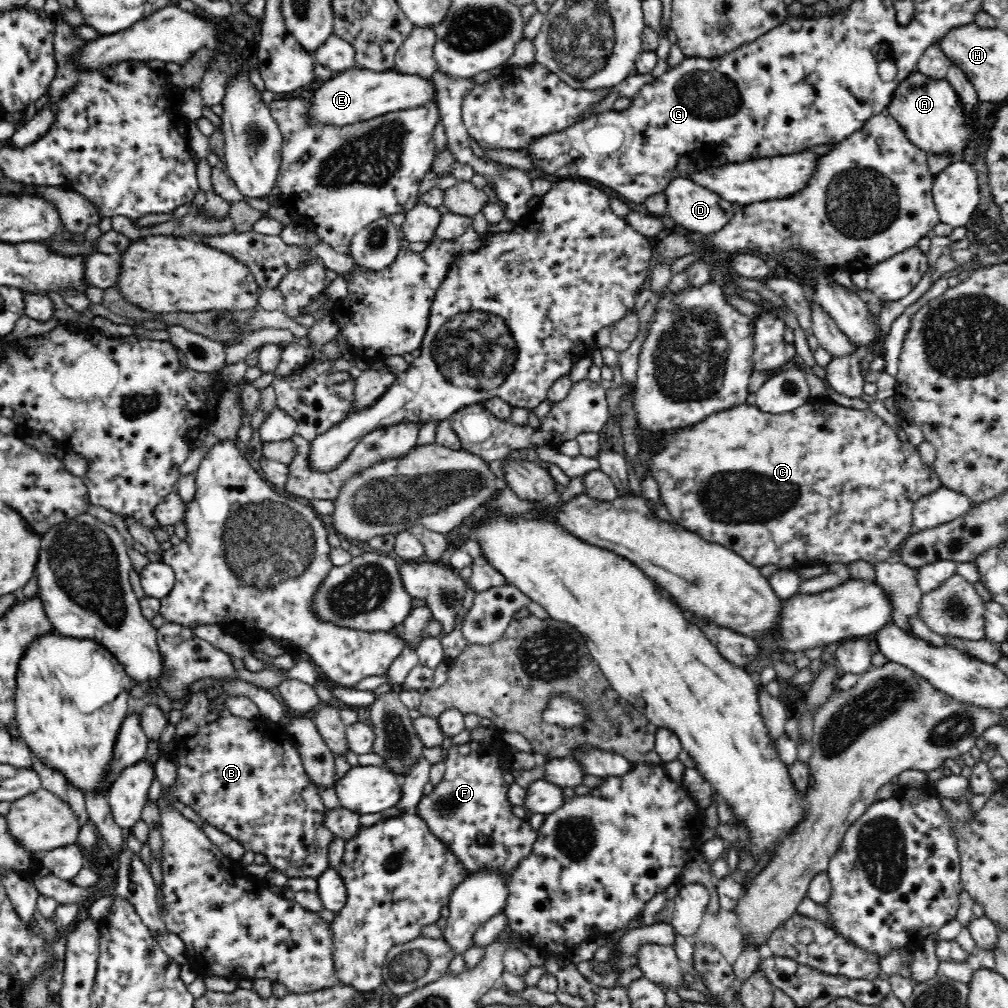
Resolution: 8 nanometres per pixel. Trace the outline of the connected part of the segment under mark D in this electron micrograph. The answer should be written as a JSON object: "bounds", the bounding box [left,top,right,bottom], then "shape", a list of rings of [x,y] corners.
{"bounds":[664,176,735,235],"shape":[[[676,176],[669,182],[664,194],[667,198],[669,216],[675,220],[675,224],[682,226],[688,232],[694,232],[694,234],[709,235],[712,232],[718,232],[732,220],[735,214],[731,202],[681,176]]]}

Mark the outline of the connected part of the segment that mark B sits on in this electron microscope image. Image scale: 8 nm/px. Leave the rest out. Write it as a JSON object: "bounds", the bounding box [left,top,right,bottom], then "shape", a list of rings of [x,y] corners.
{"bounds":[168,713,334,878],"shape":[[[229,713],[200,727],[192,736],[176,737],[176,742],[171,761],[177,767],[177,780],[173,787],[168,787],[169,796],[177,796],[176,800],[190,806],[206,823],[238,840],[245,849],[266,855],[273,870],[283,872],[286,878],[316,878],[329,868],[328,845],[334,834],[323,825],[327,808],[318,797],[317,784],[308,778],[294,748],[292,756],[288,756],[278,740],[270,738],[262,726],[258,728],[250,719]]]}

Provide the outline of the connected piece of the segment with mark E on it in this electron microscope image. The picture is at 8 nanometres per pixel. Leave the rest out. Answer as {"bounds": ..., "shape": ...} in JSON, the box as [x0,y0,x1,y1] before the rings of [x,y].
{"bounds":[304,68,437,128],"shape":[[[364,68],[346,69],[335,73],[330,80],[323,82],[308,98],[308,112],[304,119],[309,126],[331,126],[332,128],[368,121],[390,112],[408,110],[424,106],[426,102],[437,98],[433,94],[434,85],[430,80],[419,76],[406,76],[393,69],[384,72],[372,72]]]}

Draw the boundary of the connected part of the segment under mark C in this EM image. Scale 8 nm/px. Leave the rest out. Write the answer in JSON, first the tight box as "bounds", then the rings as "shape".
{"bounds":[653,401,943,568],"shape":[[[810,401],[796,410],[782,414],[762,412],[756,405],[740,404],[736,408],[716,412],[704,422],[668,432],[668,443],[661,445],[661,452],[655,455],[653,464],[654,477],[658,482],[662,503],[668,508],[673,521],[680,527],[694,532],[710,544],[724,545],[732,552],[742,556],[748,564],[760,568],[774,564],[779,568],[797,566],[823,561],[826,563],[850,563],[865,560],[869,563],[895,558],[899,546],[910,535],[912,512],[916,501],[943,487],[941,479],[932,466],[928,466],[918,452],[917,446],[902,440],[894,428],[869,409],[857,409],[842,406],[836,402],[820,403]]]}

